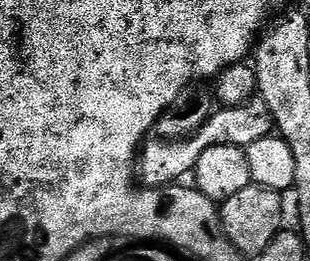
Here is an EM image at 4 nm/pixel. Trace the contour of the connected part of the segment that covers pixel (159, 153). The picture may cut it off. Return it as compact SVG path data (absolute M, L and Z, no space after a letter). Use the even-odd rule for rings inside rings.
M261 100L250 101L237 107L219 107L212 112L210 119L200 127L197 132L186 139L176 143L171 139L151 139L142 146L137 158L137 173L142 184L147 187L162 187L182 182L183 176L194 170L197 159L201 159L204 151L209 147L222 145L241 145L246 147L249 143L257 143L257 139L272 136L273 122L271 112Z

